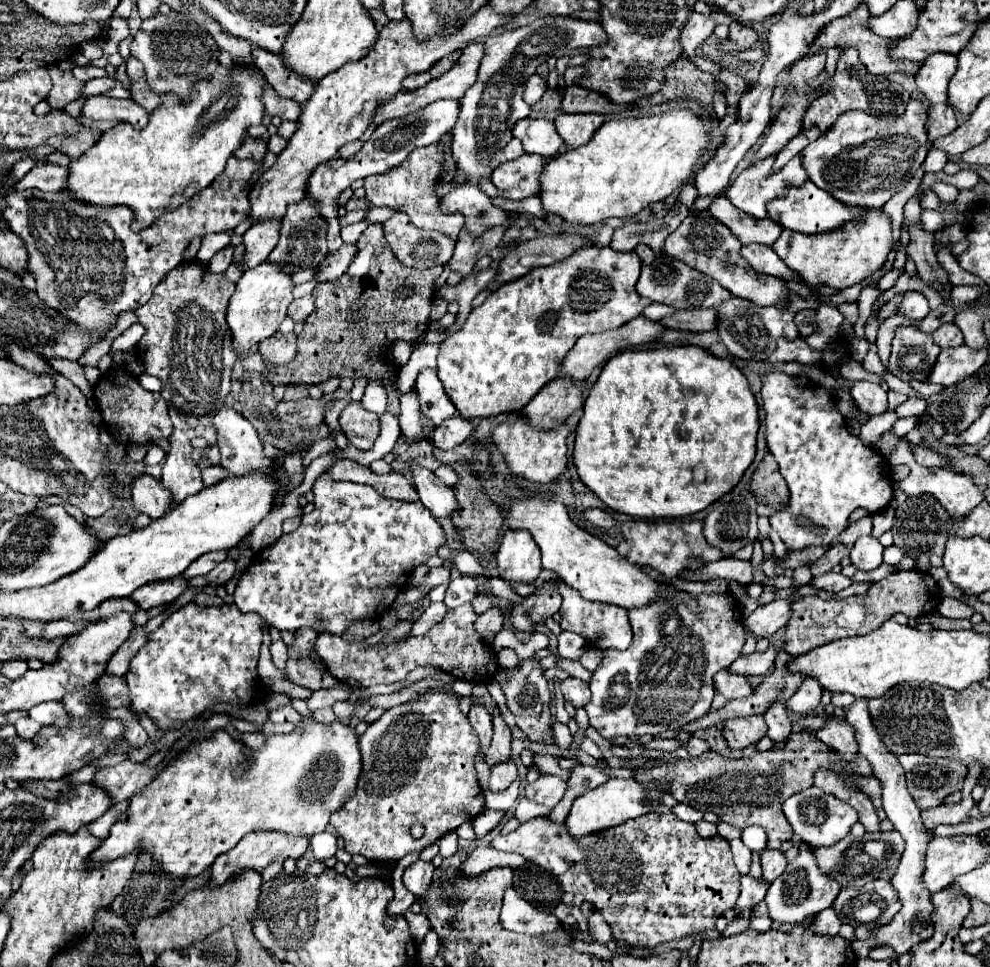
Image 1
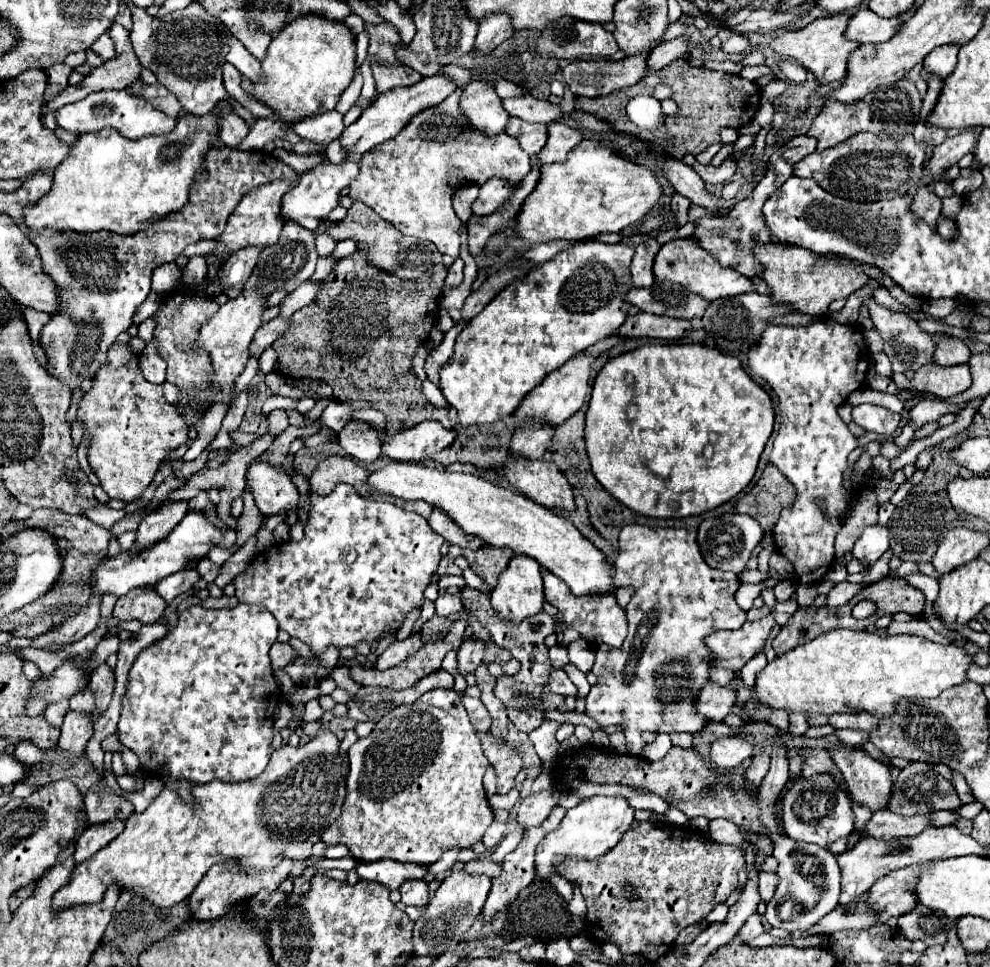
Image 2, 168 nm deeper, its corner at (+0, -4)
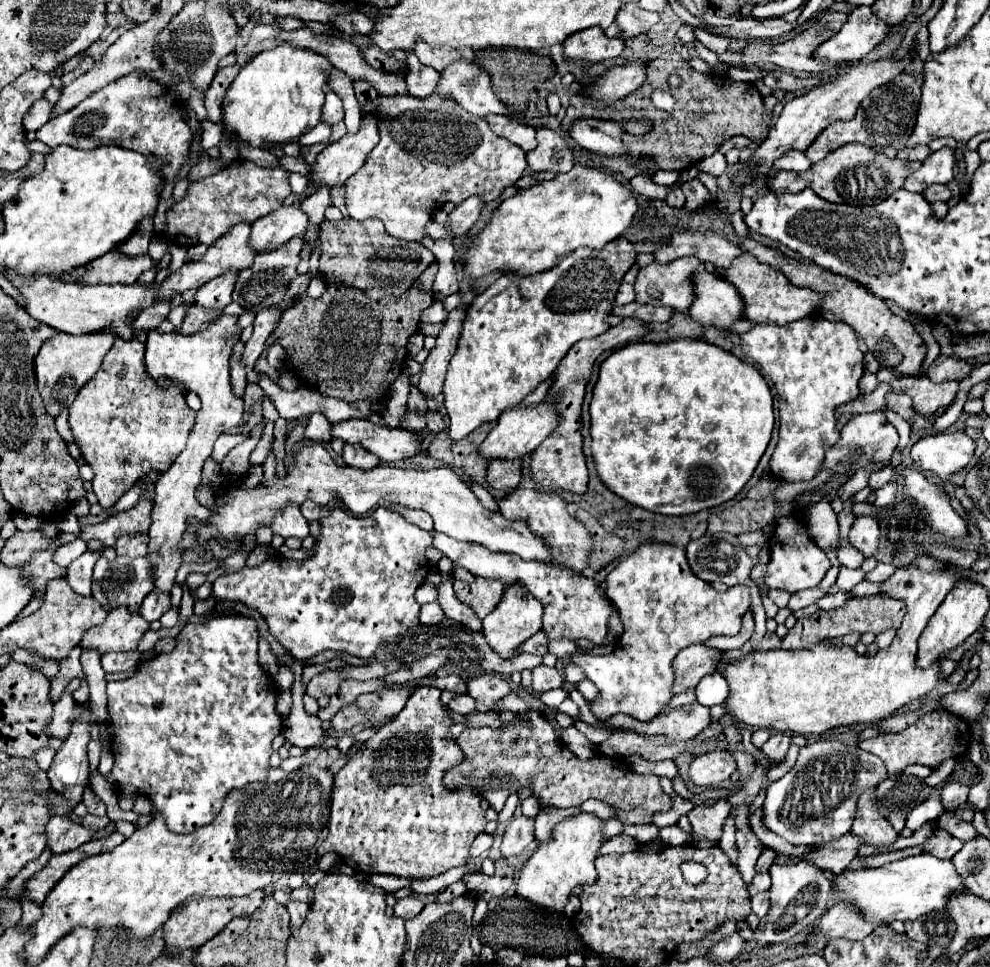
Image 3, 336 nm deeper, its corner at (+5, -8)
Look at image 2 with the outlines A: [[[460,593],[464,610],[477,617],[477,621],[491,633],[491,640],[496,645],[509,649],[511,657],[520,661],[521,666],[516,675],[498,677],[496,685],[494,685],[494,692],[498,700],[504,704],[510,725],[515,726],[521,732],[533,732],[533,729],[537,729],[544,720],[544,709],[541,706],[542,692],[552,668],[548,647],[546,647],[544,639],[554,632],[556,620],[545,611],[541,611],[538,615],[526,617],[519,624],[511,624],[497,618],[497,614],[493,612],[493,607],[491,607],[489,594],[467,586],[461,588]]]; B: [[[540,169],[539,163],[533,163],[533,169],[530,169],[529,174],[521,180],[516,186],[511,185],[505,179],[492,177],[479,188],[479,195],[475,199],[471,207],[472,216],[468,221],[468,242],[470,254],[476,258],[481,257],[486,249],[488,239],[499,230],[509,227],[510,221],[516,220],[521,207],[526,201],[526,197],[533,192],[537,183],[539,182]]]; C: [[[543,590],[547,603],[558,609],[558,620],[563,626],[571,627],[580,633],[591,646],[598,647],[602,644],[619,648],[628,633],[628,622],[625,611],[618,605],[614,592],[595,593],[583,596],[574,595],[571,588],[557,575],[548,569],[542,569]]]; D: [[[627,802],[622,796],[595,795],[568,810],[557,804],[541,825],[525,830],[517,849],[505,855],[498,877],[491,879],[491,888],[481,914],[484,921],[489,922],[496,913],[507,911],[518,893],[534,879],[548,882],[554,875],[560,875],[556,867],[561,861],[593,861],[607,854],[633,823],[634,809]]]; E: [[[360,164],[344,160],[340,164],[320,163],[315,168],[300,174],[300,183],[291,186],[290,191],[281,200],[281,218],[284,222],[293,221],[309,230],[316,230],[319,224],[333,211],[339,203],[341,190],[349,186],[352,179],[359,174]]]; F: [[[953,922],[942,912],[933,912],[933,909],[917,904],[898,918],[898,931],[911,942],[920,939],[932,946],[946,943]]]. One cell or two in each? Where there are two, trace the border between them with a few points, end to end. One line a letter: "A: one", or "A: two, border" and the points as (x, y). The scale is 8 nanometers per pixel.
A: one
B: two, border (515, 186), (510, 195), (491, 214), (472, 216)
C: one
D: two, border (567, 810), (558, 825), (538, 843), (535, 849), (533, 861), (535, 878)
E: one
F: one

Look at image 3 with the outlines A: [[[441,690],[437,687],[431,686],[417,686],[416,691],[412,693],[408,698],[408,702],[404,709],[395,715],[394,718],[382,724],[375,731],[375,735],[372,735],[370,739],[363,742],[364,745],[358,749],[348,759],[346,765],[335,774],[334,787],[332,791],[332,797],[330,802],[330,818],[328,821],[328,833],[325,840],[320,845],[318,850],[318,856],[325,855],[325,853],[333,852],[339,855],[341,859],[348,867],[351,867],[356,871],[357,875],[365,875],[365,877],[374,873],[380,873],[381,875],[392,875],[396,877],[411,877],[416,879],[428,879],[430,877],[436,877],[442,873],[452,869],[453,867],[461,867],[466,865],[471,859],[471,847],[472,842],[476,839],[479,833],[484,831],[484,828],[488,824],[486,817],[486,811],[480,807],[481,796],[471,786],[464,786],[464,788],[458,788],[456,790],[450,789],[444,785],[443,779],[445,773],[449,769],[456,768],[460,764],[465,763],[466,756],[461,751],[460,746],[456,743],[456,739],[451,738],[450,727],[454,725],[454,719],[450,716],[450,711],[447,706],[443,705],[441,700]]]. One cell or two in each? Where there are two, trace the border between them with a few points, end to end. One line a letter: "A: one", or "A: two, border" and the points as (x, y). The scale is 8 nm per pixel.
A: one

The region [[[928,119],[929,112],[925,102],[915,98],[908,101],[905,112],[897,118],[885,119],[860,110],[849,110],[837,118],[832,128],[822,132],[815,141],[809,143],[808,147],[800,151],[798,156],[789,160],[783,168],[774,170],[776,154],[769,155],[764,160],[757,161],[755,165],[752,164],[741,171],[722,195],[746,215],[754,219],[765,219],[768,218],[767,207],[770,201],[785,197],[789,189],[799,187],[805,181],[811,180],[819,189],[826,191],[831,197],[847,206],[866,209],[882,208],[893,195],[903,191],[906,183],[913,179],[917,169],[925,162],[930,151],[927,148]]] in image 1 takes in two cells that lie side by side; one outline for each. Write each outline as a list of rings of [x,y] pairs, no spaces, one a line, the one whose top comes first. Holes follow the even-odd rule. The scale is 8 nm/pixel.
[[[915,98],[908,101],[905,112],[897,118],[879,118],[860,110],[843,113],[833,123],[832,128],[826,129],[815,141],[809,143],[808,147],[800,151],[809,180],[847,206],[882,208],[893,195],[903,191],[906,183],[913,179],[917,169],[925,162],[930,151],[927,148],[928,119],[929,112],[925,102]]]
[[[799,152],[798,156],[789,160],[783,168],[774,170],[773,165],[776,161],[776,154],[769,155],[762,161],[757,161],[755,165],[747,167],[744,171],[739,173],[739,176],[733,179],[733,183],[728,185],[726,191],[722,194],[725,198],[731,201],[734,207],[743,211],[746,215],[754,219],[768,218],[767,207],[770,201],[774,199],[785,197],[789,189],[799,187],[809,180],[809,175],[806,173],[802,161],[802,154]]]

